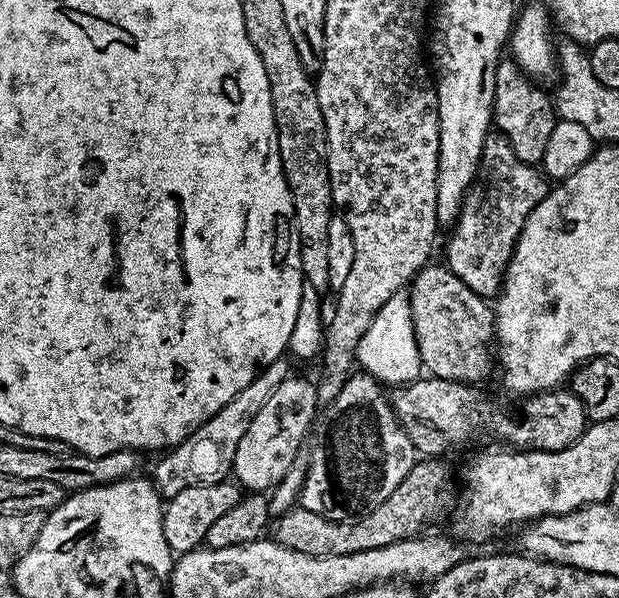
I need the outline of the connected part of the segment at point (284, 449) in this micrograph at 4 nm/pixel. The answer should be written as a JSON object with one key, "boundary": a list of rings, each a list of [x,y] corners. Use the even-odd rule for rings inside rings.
{"boundary":[[[286,378],[283,384],[279,384],[279,388],[275,388],[271,400],[267,400],[267,404],[259,408],[259,416],[251,420],[251,428],[243,432],[243,440],[239,440],[239,449],[235,451],[232,477],[246,491],[272,491],[277,482],[287,476],[287,468],[291,468],[293,459],[299,454],[297,442],[310,437],[318,414],[316,385],[312,381],[309,383],[305,378]]]}

